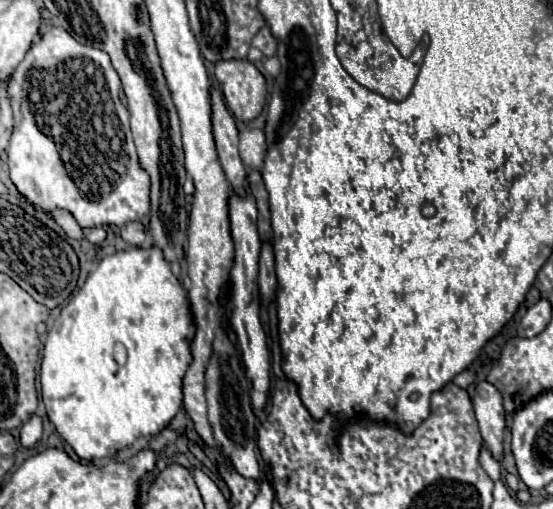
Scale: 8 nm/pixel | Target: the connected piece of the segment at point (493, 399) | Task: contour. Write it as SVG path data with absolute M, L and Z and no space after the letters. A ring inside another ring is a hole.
M487 381L477 383L477 393L473 397L475 415L479 421L479 431L485 447L493 459L503 461L503 439L505 439L505 411L501 403L501 393Z

